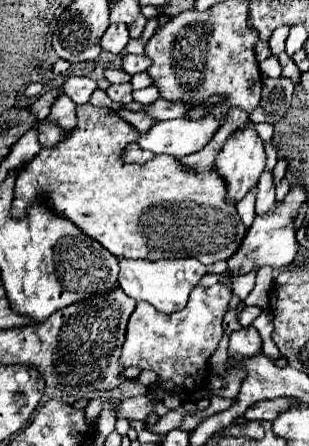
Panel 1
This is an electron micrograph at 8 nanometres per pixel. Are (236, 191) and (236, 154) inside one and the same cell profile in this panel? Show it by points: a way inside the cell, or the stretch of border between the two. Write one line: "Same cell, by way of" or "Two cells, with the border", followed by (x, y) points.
Same cell, by way of (233, 181), (241, 169)

